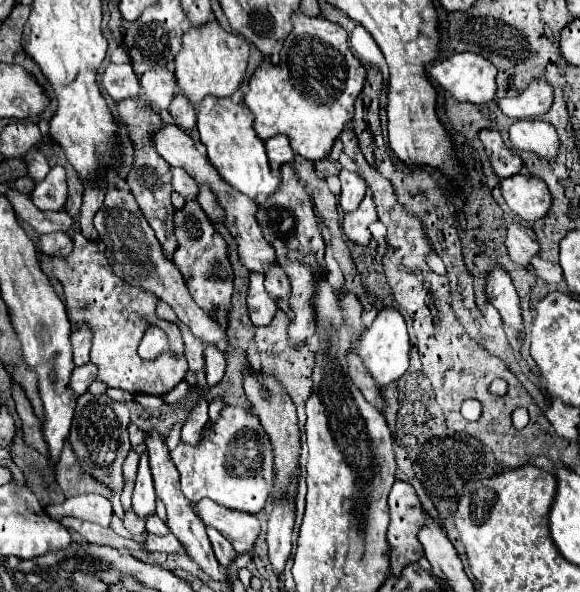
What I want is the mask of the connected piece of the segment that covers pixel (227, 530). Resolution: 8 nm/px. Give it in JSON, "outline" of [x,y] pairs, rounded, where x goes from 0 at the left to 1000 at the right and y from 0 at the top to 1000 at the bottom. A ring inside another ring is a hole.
{"outline":[[[347,845],[336,855],[336,865],[357,889],[367,889],[371,895],[378,895],[402,919],[409,936],[422,936],[426,929],[433,929],[450,895],[447,878],[436,868],[391,861],[371,851],[367,845]]]}

